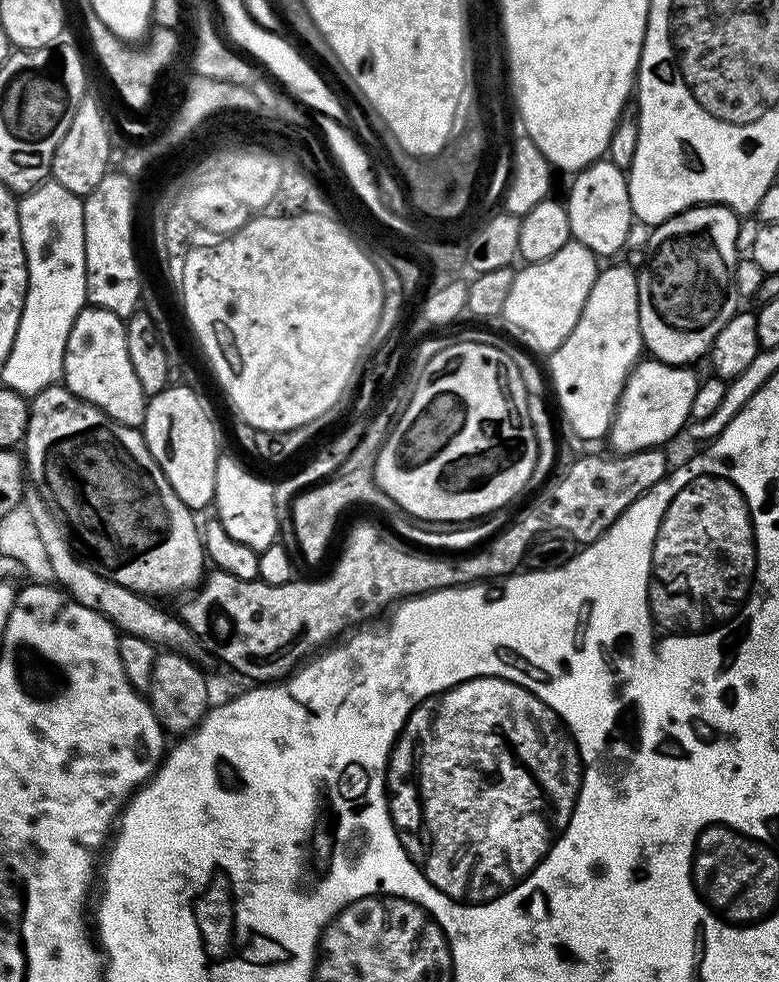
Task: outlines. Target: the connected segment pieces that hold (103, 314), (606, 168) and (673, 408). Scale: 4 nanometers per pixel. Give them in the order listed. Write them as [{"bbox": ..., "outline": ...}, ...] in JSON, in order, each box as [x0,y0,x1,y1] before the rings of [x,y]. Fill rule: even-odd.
[{"bbox":[62,306,149,428],"outline":[[[85,306],[78,318],[74,318],[74,326],[70,326],[70,338],[66,338],[62,383],[75,396],[105,412],[111,420],[140,428],[149,397],[144,395],[142,385],[134,374],[130,350],[126,346],[127,333],[125,317],[110,314],[110,310]]]},{"bbox":[566,158,634,258],"outline":[[[607,158],[596,160],[588,168],[575,173],[571,177],[572,189],[568,192],[566,207],[570,218],[570,230],[572,239],[578,241],[582,246],[586,246],[597,258],[612,256],[615,252],[620,252],[624,248],[624,243],[628,240],[628,235],[632,232],[634,217],[632,215],[632,203],[630,202],[630,190],[628,189],[628,178],[625,169],[614,166]]]},{"bbox":[606,358,702,454],"outline":[[[655,358],[641,359],[626,378],[612,416],[612,426],[606,437],[607,443],[612,443],[611,451],[627,454],[659,448],[667,445],[667,440],[674,439],[679,432],[683,433],[693,415],[694,398],[700,392],[702,383],[701,377],[696,377],[696,370],[692,366],[667,364]]]}]

